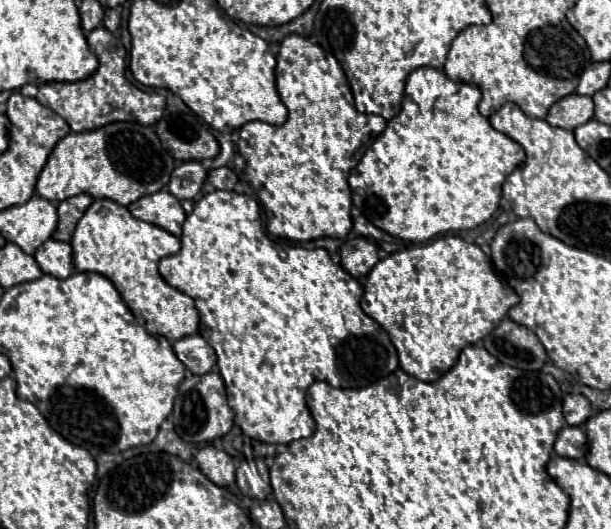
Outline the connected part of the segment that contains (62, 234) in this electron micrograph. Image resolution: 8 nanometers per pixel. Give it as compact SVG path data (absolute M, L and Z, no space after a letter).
M78 194L72 196L72 198L66 198L58 204L58 226L52 234L52 238L56 240L64 240L64 242L70 242L72 238L72 232L76 228L76 222L82 218L84 210L92 204L92 197L88 194Z

